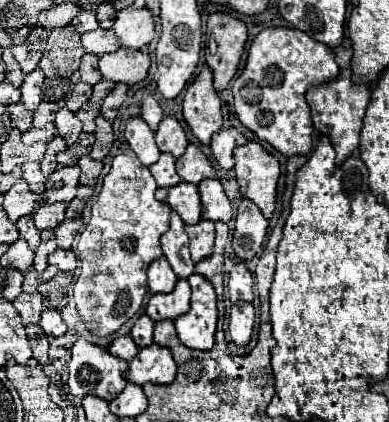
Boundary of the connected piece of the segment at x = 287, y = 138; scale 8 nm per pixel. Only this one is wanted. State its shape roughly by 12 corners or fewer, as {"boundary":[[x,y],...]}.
{"boundary":[[263,29],[233,81],[239,121],[313,151],[305,93],[339,75],[299,29]]}

